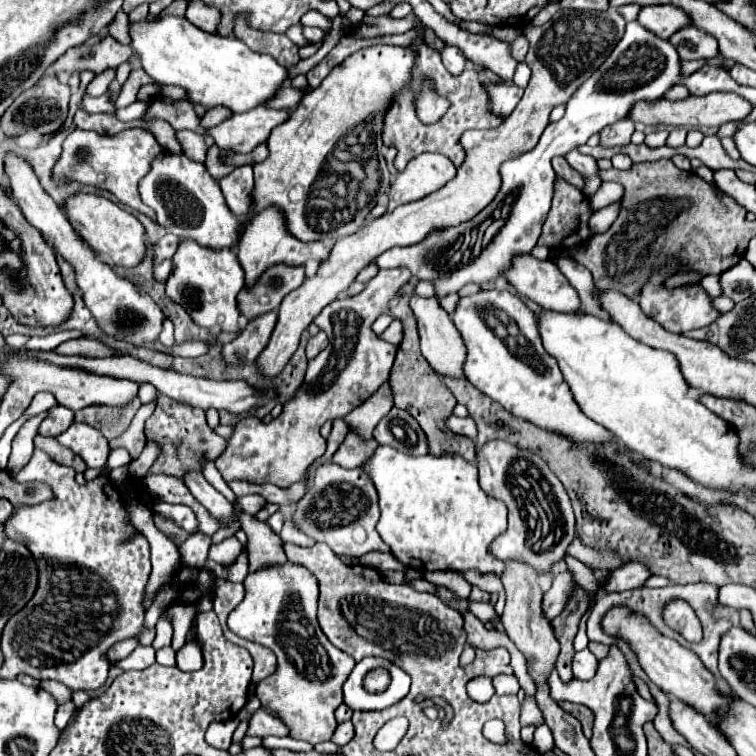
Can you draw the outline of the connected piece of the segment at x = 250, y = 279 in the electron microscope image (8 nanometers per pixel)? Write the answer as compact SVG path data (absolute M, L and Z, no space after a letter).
M266 207L262 209L246 227L246 231L242 233L242 239L238 243L238 261L246 273L246 283L254 283L262 271L272 265L272 263L288 263L288 265L304 265L308 259L316 259L322 261L326 259L330 247L322 245L322 243L302 243L300 239L294 239L294 235L290 235L290 231L286 231L286 221L282 215L280 207Z

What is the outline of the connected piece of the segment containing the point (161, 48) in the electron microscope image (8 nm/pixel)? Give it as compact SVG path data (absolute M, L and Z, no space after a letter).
M162 17L156 21L140 21L130 25L130 37L132 37L132 49L140 55L142 69L158 83L162 85L176 85L182 87L188 93L188 99L196 105L204 107L226 107L232 113L250 111L254 107L266 105L270 97L278 93L278 89L286 81L288 69L282 67L276 59L270 55L254 53L250 51L240 39L236 37L220 37L216 33L206 33L192 25L186 17Z

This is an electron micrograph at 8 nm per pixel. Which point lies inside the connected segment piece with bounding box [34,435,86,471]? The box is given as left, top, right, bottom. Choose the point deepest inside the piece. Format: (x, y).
(51, 446)

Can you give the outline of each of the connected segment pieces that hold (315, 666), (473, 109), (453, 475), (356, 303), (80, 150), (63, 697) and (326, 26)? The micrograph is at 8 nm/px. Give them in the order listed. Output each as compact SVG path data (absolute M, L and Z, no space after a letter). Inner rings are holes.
M282 563L282 567L264 567L262 571L252 571L244 579L246 597L244 601L228 615L228 627L238 637L244 637L248 641L266 645L274 651L278 657L278 669L262 679L256 685L256 697L260 699L262 707L270 709L286 727L290 727L290 737L308 741L308 743L322 743L328 741L336 729L334 711L342 703L342 685L348 679L350 671L354 669L356 661L346 655L344 651L336 649L326 635L322 633L318 619L316 619L316 607L318 607L318 579L306 571L306 567L298 567L298 563Z
M408 31L404 35L386 35L386 37L374 37L374 39L368 39L368 41L360 41L360 39L352 39L350 35L344 35L342 41L314 67L308 71L308 85L320 85L320 81L330 73L332 67L336 67L338 63L342 63L348 55L352 55L354 51L366 47L366 45L372 45L372 43L394 43L394 45L402 45L402 47L412 47L418 51L418 59L416 59L416 65L412 69L412 87L408 91L402 91L398 95L398 99L394 101L392 109L388 111L386 115L386 121L384 121L384 133L382 133L382 139L388 147L396 147L398 155L394 160L394 167L397 171L403 171L408 162L415 156L424 153L424 151L432 151L432 153L441 153L446 155L456 167L459 167L466 156L463 147L458 143L458 139L465 130L469 129L493 129L498 127L500 123L504 123L502 117L494 115L490 111L490 95L486 95L486 87L482 87L480 83L480 77L478 73L472 69L472 67L466 67L464 73L460 77L454 77L450 75L442 61L440 61L440 55L436 51L432 51L424 41L418 39L418 35L414 31ZM430 79L434 83L434 89L436 93L444 95L448 101L450 101L450 107L446 111L446 115L442 119L438 119L436 123L432 125L426 125L418 119L416 115L416 105L414 105L414 95L420 95L422 91L422 81Z
M378 445L374 455L366 459L360 469L372 479L378 497L380 497L380 521L378 533L392 549L392 555L402 561L406 567L416 571L478 571L482 575L494 573L502 577L506 565L490 553L490 543L506 531L506 507L504 503L488 497L478 485L478 467L464 461L458 455L446 457L410 457L394 447Z
M380 269L358 295L330 303L330 343L308 361L304 383L284 405L282 415L266 425L250 416L234 427L226 451L216 459L216 469L226 483L240 479L256 485L272 483L288 487L306 477L310 463L326 451L326 439L322 439L320 427L326 421L346 417L388 379L398 347L380 339L372 331L372 323L388 313L390 303L398 299L400 289L408 281L410 271L406 269Z
M142 127L124 129L112 137L98 135L94 131L74 129L66 137L66 143L62 145L62 155L58 157L58 163L52 169L52 177L54 177L54 181L62 181L62 177L66 177L68 181L76 179L82 185L110 191L122 205L136 209L136 211L144 213L146 217L150 217L152 221L156 221L154 209L146 207L140 201L138 181L150 173L154 159L158 159L160 155L162 155L162 149L160 149L156 137L148 129L142 129Z
M42 681L40 687L42 687L44 691L48 691L50 695L54 695L54 699L58 701L58 705L70 701L70 697L72 697L72 691L70 691L66 685L58 683L58 681Z
M308 11L304 17L302 17L302 21L304 21L304 25L312 25L312 27L322 27L324 31L326 31L326 35L328 35L328 31L330 31L330 25L332 25L332 21L330 19L326 19L322 13L318 13L318 11Z

